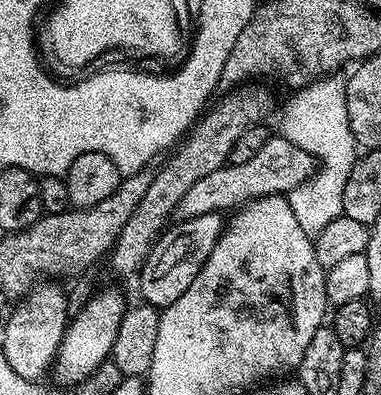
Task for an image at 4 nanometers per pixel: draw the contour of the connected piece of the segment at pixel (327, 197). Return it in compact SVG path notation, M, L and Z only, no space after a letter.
M329 73L323 79L314 79L307 87L301 87L295 92L296 95L288 103L284 116L280 119L279 134L284 136L286 141L298 145L298 149L304 149L317 161L317 169L313 175L302 185L295 187L288 192L286 198L290 209L294 209L294 218L306 233L315 237L330 225L338 216L343 215L342 193L346 190L346 180L350 177L350 169L354 169L358 158L358 148L354 133L350 133L350 121L346 113L346 89L344 88L345 76L340 73Z

